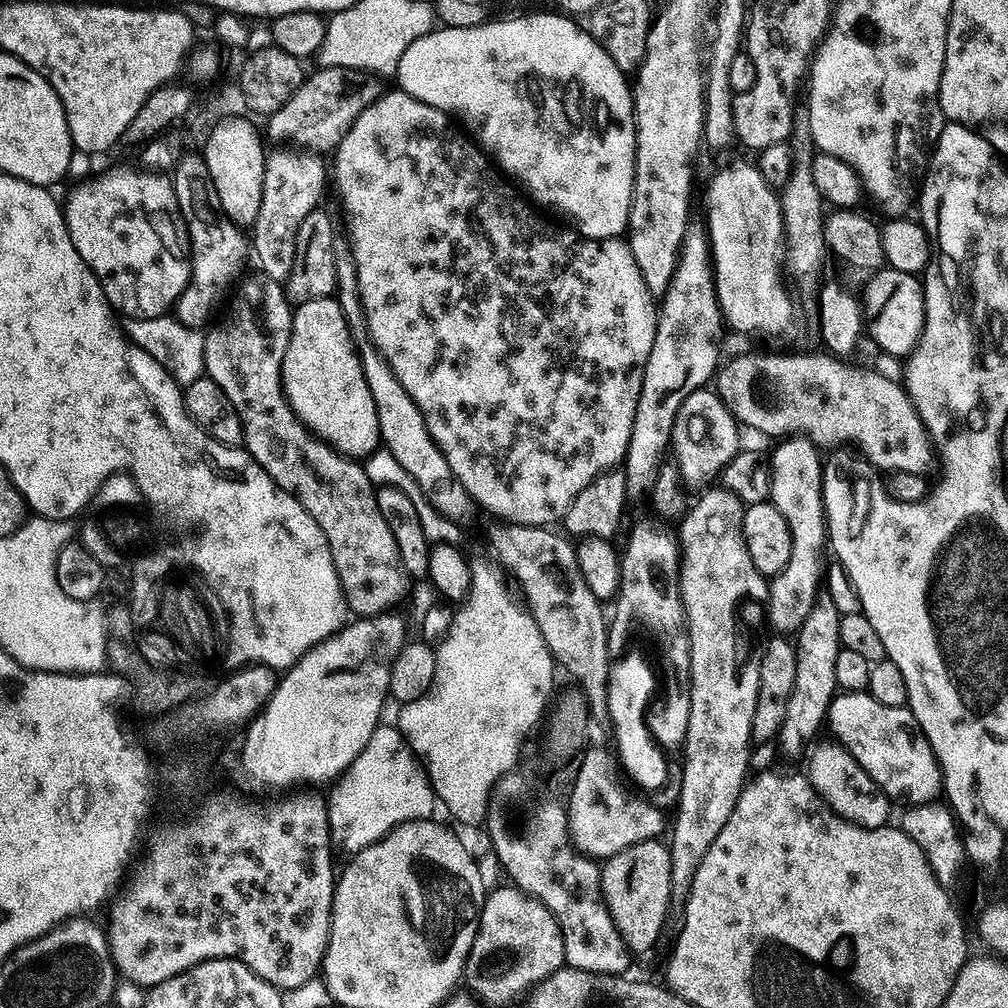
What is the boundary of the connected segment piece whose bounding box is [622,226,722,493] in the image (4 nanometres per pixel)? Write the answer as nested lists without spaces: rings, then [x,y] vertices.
[[[692,226],[684,236],[676,273],[662,297],[654,346],[650,350],[650,358],[644,363],[638,410],[634,412],[634,426],[622,461],[624,483],[629,493],[640,492],[643,488],[645,491],[649,487],[657,468],[665,459],[664,451],[668,448],[672,428],[674,432],[680,410],[687,401],[684,399],[716,376],[722,360],[720,324],[722,328],[708,234],[703,227]]]

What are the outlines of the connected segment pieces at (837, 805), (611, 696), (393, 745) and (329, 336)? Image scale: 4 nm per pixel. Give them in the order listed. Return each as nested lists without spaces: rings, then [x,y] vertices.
[[[831,743],[818,745],[808,760],[806,774],[812,785],[824,797],[832,811],[839,813],[845,819],[861,824],[863,828],[885,827],[889,823],[890,797],[876,785],[874,778],[870,778],[868,771],[844,749],[843,744]]]
[[[638,652],[623,653],[609,665],[607,682],[607,706],[614,734],[615,751],[623,771],[643,791],[659,791],[667,780],[667,755],[656,743],[647,722],[647,711],[655,695],[654,674],[645,658]]]
[[[386,724],[376,726],[370,740],[358,754],[360,800],[364,800],[364,808],[368,808],[368,832],[376,832],[376,840],[407,820],[431,817],[436,803],[427,771],[409,747],[403,731],[395,725]]]
[[[318,298],[311,300],[305,304],[299,305],[292,313],[292,333],[290,334],[290,342],[286,346],[286,354],[282,362],[282,374],[280,379],[284,381],[284,394],[288,398],[289,404],[296,412],[299,420],[311,429],[319,439],[329,443],[337,452],[344,453],[349,458],[364,458],[369,455],[381,443],[380,427],[378,426],[378,414],[374,406],[374,398],[370,398],[370,386],[366,386],[366,378],[362,374],[362,362],[360,356],[356,353],[356,347],[352,341],[352,335],[348,329],[346,318],[340,309],[340,303],[335,298]]]

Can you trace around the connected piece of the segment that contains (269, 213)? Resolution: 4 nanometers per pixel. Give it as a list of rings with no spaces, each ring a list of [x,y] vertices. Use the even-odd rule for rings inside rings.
[[[305,150],[292,152],[276,152],[264,162],[264,185],[262,186],[262,202],[258,210],[258,218],[250,228],[250,248],[256,251],[256,260],[260,263],[259,271],[271,280],[287,281],[290,270],[294,266],[294,250],[298,238],[298,226],[306,214],[310,214],[321,203],[320,195],[324,192],[324,164],[319,155]]]

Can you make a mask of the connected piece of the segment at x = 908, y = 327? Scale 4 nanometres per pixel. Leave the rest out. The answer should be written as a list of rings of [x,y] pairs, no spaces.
[[[889,266],[880,268],[868,284],[865,303],[880,308],[876,317],[871,317],[872,340],[884,352],[907,358],[915,351],[924,333],[924,286],[915,275],[902,273]]]

